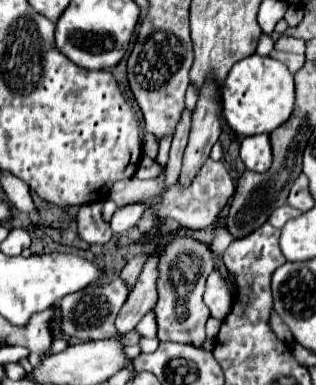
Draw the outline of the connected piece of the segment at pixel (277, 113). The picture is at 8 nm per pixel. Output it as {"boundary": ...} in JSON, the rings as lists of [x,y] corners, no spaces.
{"boundary":[[[257,53],[245,57],[233,65],[223,85],[223,111],[229,127],[237,135],[259,135],[271,133],[283,125],[293,111],[295,87],[293,75],[287,67],[273,57],[259,57]]]}

